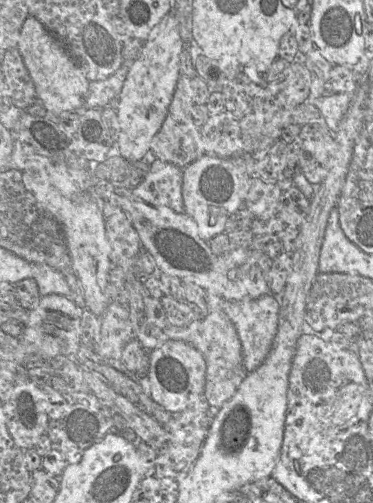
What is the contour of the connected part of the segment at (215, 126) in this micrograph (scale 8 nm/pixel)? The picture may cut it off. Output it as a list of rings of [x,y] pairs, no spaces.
[[[180,72],[167,116],[150,145],[150,150],[157,159],[183,169],[205,154],[222,158],[240,156],[243,141],[239,121],[230,112],[223,110],[219,114],[210,115],[206,123],[198,128],[193,121],[194,105],[192,80]]]

